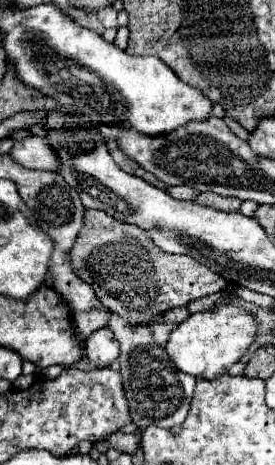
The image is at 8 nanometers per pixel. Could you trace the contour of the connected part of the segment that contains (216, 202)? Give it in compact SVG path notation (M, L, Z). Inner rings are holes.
M201 193L199 197L193 199L193 203L197 205L205 205L205 207L211 207L211 209L217 209L217 211L239 211L239 205L241 201L237 201L235 197L221 197L221 195L215 195L215 193Z

